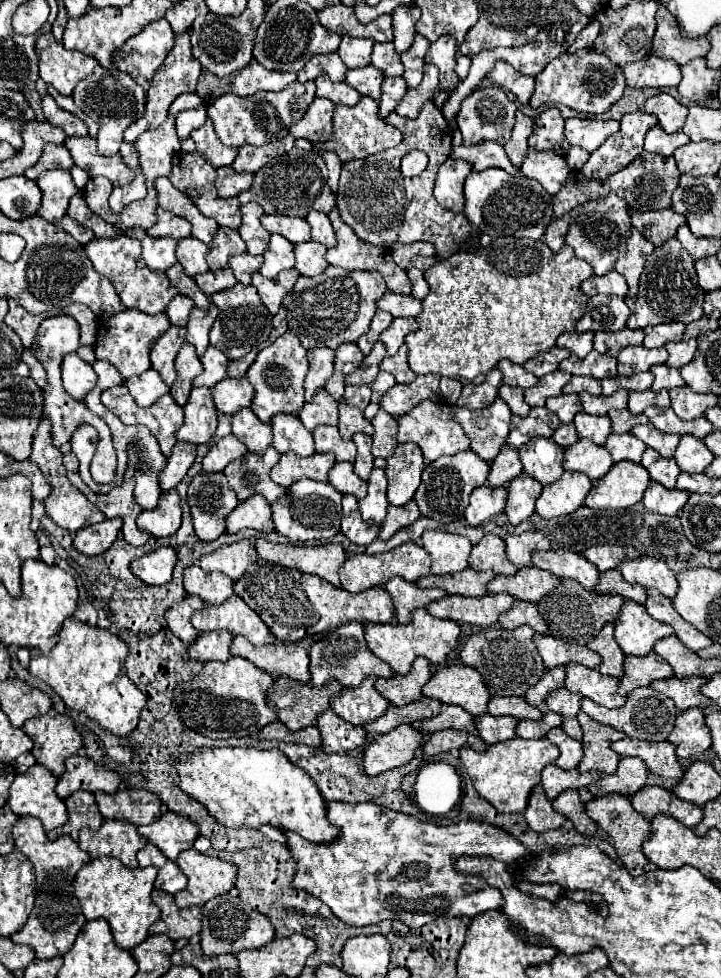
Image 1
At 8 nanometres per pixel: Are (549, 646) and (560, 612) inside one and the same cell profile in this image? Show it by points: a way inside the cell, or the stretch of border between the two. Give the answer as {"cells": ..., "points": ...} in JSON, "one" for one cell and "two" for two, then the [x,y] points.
{"cells":"two","points":[[549,634],[552,634],[554,637],[556,637],[556,639],[561,639],[567,641],[568,643],[587,646]]}

